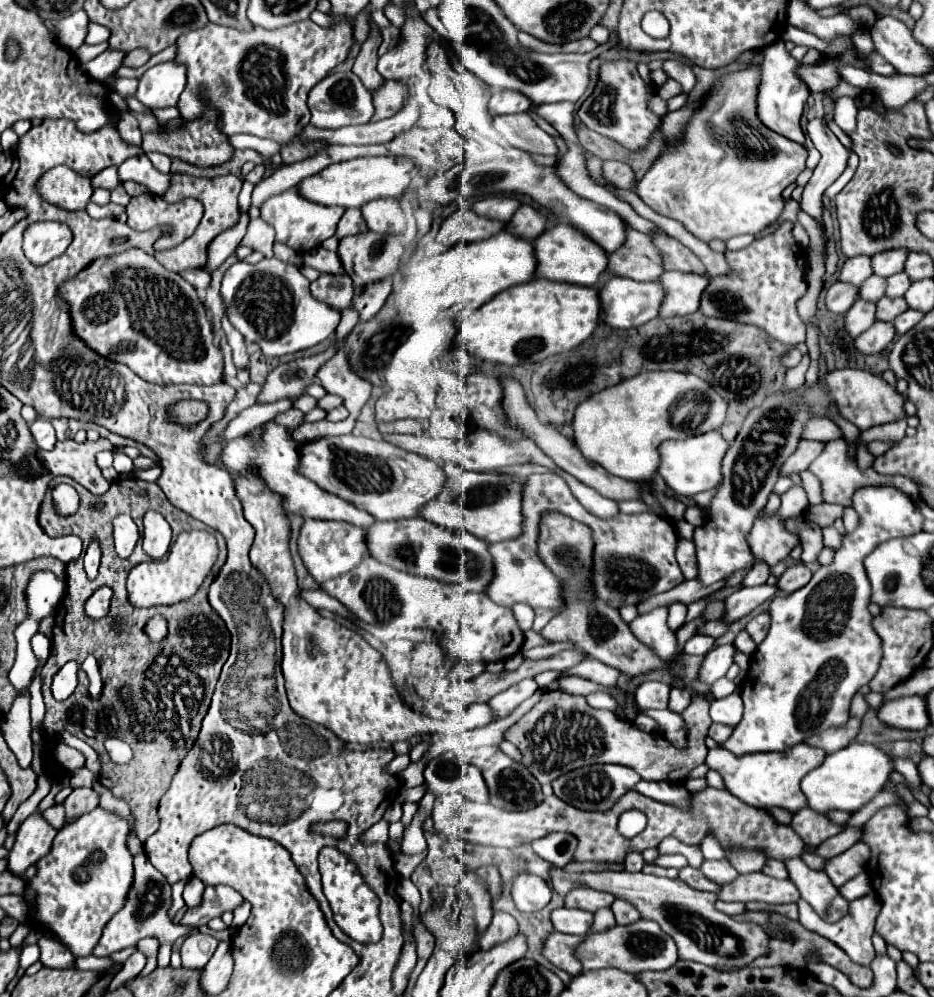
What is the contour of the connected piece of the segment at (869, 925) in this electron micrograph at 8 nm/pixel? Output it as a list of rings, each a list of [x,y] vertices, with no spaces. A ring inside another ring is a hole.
[[[871,892],[869,896],[863,896],[863,898],[857,898],[857,900],[849,902],[847,914],[845,914],[839,922],[835,922],[835,924],[823,922],[811,906],[802,898],[798,902],[798,907],[799,922],[801,922],[805,928],[809,928],[809,931],[821,934],[821,936],[825,936],[827,940],[835,942],[835,944],[837,944],[839,948],[843,948],[845,954],[847,954],[853,962],[857,962],[857,964],[869,966],[869,964],[873,962],[873,958],[875,958],[875,948],[873,948],[873,942],[871,942],[871,938],[873,938],[873,926],[875,926],[873,916],[879,912],[879,900],[877,900],[877,896],[875,896],[873,892]]]

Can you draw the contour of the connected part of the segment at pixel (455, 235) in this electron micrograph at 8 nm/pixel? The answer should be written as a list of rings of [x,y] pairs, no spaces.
[[[457,210],[449,218],[443,220],[441,230],[437,234],[437,242],[451,248],[457,242],[479,242],[485,238],[495,236],[497,232],[503,230],[503,222],[499,220],[489,220],[483,216],[477,216],[473,210]]]

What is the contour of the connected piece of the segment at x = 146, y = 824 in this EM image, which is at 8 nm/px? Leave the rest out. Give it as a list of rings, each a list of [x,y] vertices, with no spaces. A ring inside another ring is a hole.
[[[59,476],[53,478],[49,484],[49,490],[45,494],[45,500],[41,504],[39,524],[45,530],[47,536],[67,536],[75,534],[83,540],[83,548],[91,544],[91,540],[97,540],[101,546],[101,566],[99,576],[95,580],[89,580],[83,570],[83,558],[69,562],[67,566],[67,596],[63,598],[61,606],[65,608],[65,616],[59,618],[59,624],[53,632],[53,658],[55,666],[63,666],[67,660],[83,662],[89,654],[93,654],[101,662],[101,678],[103,678],[103,692],[99,698],[89,696],[89,678],[85,672],[79,672],[79,684],[75,692],[63,700],[57,702],[51,692],[51,680],[53,678],[41,678],[41,690],[47,706],[47,714],[43,720],[45,736],[59,736],[61,732],[71,732],[77,738],[83,738],[91,748],[95,748],[101,756],[101,776],[99,782],[113,792],[115,798],[125,800],[131,808],[133,816],[133,828],[137,836],[145,842],[151,834],[159,828],[159,816],[157,806],[161,796],[167,792],[171,778],[181,762],[181,756],[193,746],[193,740],[197,738],[197,732],[201,728],[201,720],[207,714],[207,708],[211,704],[211,696],[215,692],[215,684],[219,680],[221,668],[229,656],[231,648],[231,634],[221,620],[221,616],[215,614],[211,608],[207,594],[209,586],[201,586],[197,590],[197,596],[193,600],[187,600],[185,604],[173,604],[173,606],[157,606],[151,610],[137,610],[129,604],[127,592],[125,592],[125,576],[127,572],[143,562],[149,560],[141,546],[135,548],[131,558],[121,560],[115,554],[113,548],[113,518],[119,514],[129,514],[139,528],[143,528],[141,520],[147,510],[155,510],[163,514],[163,518],[171,524],[173,536],[177,536],[183,530],[211,530],[199,520],[193,520],[189,514],[175,508],[161,488],[151,482],[143,482],[137,478],[119,478],[111,484],[111,488],[95,496],[77,482],[71,484],[81,496],[81,508],[77,514],[61,518],[53,510],[51,502],[51,490],[55,484],[67,482],[71,484],[71,478]],[[105,502],[103,508],[97,508],[95,504]],[[93,586],[109,586],[113,590],[111,598],[111,612],[107,620],[93,620],[85,614],[85,602],[93,594]],[[113,616],[121,616],[121,628],[119,632],[113,632]],[[155,616],[171,616],[171,630],[165,642],[153,644],[145,632],[145,622]],[[83,728],[95,730],[95,738],[89,738],[83,734]],[[115,736],[125,740],[135,756],[129,764],[121,766],[109,760],[103,742],[105,738]]]

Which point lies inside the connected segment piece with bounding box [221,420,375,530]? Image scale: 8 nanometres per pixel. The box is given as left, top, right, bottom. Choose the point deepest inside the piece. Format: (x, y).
(273, 456)

